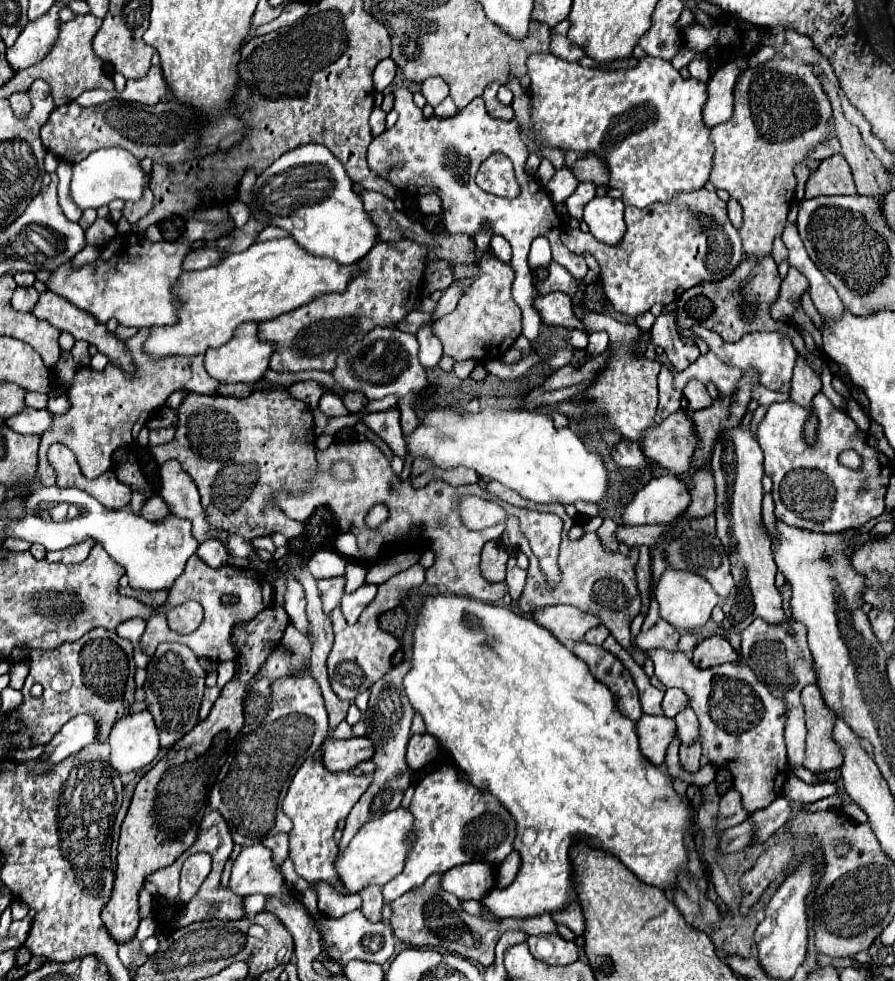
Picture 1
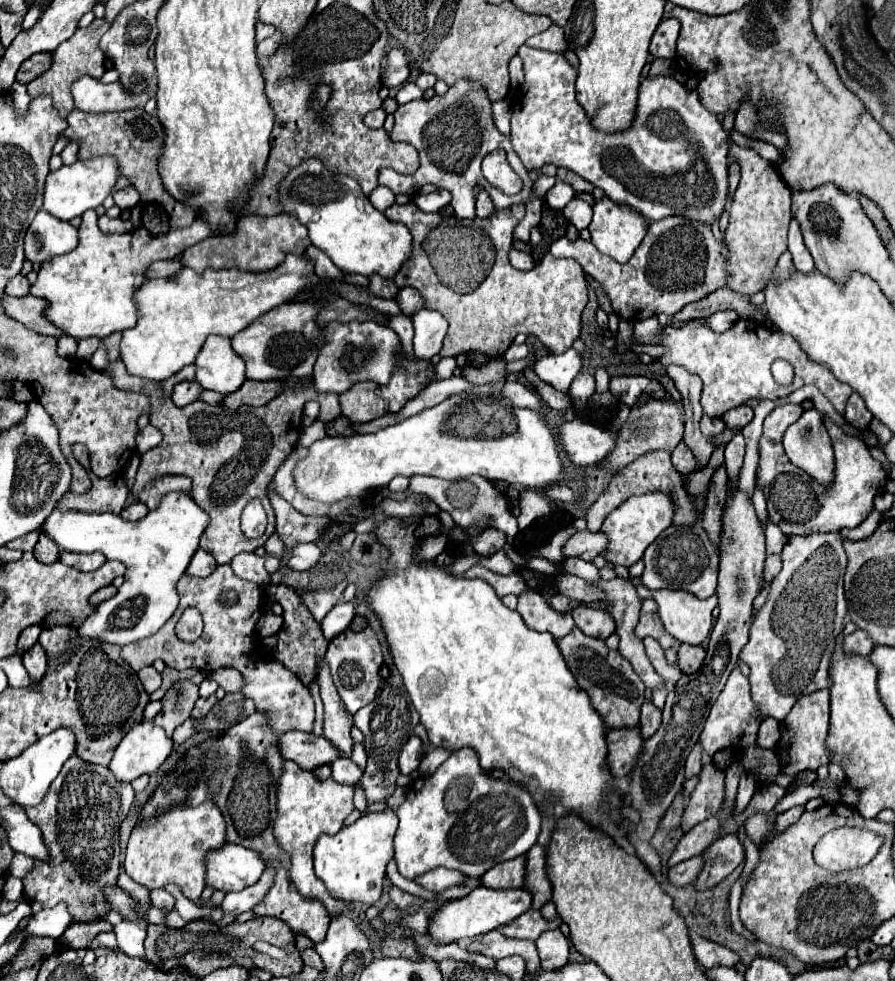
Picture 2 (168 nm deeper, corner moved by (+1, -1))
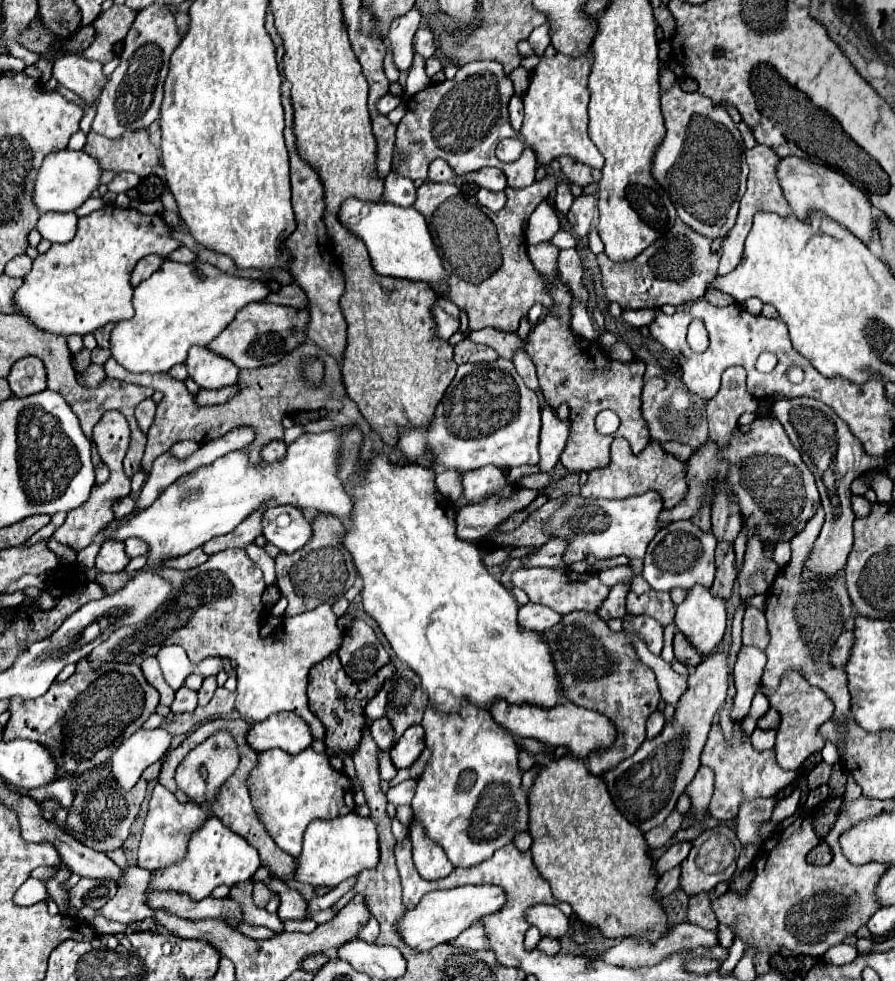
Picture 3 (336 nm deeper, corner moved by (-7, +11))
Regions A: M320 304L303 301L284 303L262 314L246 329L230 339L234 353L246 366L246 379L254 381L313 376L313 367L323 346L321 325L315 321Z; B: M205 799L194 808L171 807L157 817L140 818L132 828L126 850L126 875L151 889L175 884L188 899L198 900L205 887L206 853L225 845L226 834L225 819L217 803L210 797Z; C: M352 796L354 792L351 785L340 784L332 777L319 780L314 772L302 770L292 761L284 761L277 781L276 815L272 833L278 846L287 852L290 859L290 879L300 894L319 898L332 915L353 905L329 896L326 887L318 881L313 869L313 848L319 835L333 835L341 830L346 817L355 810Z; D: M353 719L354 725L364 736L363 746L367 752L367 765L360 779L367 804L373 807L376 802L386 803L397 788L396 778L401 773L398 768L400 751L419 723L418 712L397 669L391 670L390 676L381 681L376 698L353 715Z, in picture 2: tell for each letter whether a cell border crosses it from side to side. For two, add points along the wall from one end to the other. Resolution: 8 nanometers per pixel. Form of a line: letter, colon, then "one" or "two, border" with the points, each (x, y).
A: one
B: one
C: one
D: one

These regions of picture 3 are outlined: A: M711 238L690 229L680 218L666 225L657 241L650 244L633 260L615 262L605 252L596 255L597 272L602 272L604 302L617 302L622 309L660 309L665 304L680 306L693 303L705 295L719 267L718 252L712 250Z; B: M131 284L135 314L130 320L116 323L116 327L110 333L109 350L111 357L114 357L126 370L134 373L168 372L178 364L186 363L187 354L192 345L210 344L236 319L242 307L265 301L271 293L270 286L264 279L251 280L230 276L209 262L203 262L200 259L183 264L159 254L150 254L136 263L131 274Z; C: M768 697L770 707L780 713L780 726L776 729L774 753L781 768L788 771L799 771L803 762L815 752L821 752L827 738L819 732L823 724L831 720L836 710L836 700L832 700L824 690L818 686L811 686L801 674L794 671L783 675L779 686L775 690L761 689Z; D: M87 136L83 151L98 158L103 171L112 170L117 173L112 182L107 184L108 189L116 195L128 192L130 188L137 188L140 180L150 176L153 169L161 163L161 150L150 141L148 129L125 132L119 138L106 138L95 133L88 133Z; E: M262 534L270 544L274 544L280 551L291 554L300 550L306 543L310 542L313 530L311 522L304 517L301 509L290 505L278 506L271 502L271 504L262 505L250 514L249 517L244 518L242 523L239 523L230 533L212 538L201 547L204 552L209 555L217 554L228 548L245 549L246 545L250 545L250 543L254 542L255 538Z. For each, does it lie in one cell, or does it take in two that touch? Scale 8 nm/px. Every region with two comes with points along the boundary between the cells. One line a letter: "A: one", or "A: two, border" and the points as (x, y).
A: one
B: two, border (166, 258), (148, 277), (133, 287)
C: one
D: two, border (117, 173), (132, 171), (141, 178)
E: two, border (275, 506), (270, 506), (262, 515), (263, 533)

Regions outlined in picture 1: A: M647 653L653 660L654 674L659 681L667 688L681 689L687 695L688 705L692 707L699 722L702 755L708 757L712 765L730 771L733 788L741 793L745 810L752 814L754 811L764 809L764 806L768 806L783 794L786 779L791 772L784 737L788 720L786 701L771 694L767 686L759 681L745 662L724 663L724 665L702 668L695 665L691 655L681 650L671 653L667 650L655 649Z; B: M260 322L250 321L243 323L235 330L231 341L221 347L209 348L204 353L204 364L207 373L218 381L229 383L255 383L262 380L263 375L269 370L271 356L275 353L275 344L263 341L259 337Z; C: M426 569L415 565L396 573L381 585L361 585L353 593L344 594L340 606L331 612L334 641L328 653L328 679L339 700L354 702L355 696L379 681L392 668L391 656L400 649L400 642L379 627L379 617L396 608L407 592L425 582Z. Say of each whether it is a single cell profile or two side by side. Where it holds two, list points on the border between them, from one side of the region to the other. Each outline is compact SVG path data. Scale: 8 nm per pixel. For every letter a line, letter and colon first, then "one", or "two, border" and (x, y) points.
A: one
B: one
C: two, border (378, 586), (374, 598), (358, 616), (356, 621), (349, 623), (343, 617), (340, 605)

